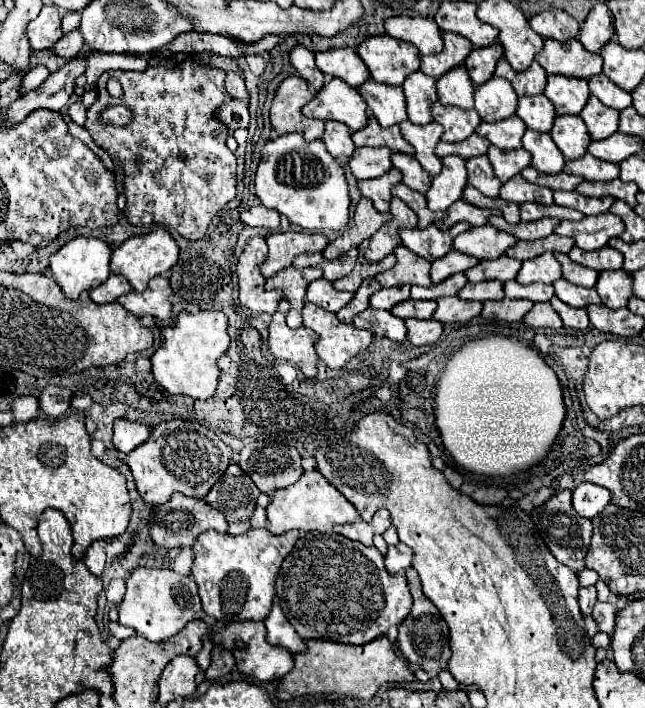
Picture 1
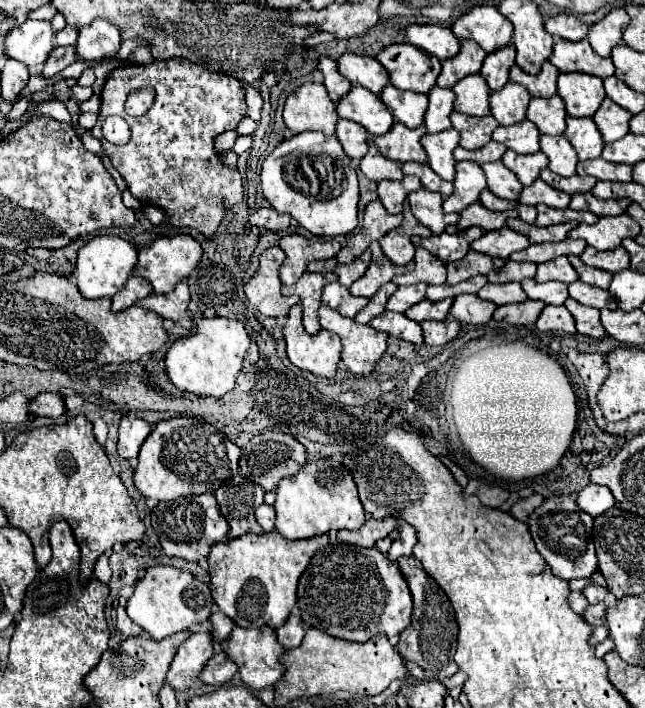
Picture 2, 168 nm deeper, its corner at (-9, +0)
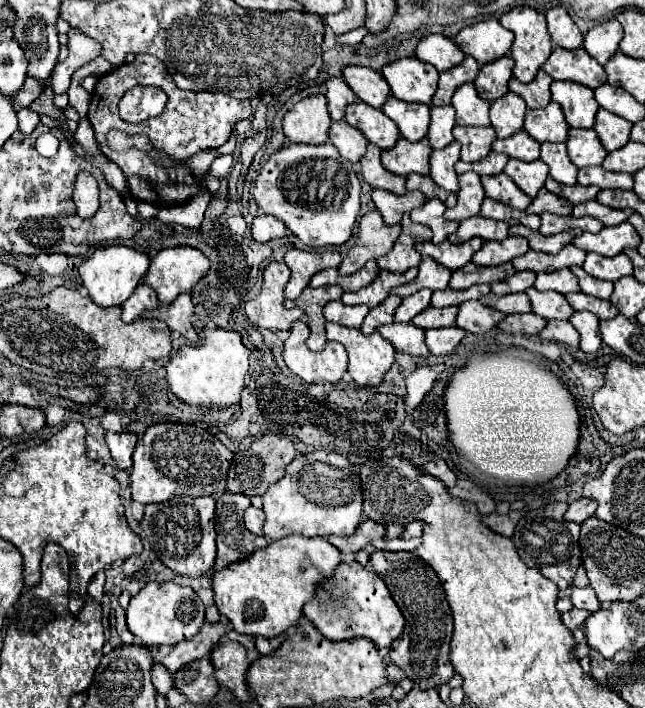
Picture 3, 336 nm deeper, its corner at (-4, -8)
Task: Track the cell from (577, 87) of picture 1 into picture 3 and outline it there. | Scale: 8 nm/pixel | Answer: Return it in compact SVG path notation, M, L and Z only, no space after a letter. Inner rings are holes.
M553 82L551 98L561 104L565 120L571 128L593 128L599 104L591 88L577 82Z

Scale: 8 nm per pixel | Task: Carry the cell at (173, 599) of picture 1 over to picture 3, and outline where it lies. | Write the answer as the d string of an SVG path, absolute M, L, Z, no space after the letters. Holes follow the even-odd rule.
M149 582L137 596L131 598L127 608L127 626L129 630L143 640L145 646L161 644L179 644L181 640L193 638L205 622L205 606L197 592L175 582Z

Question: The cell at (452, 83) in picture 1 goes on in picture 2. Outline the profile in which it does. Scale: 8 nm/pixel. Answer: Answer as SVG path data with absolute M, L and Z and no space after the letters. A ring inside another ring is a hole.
M480 74L462 78L458 84L454 84L452 90L456 94L454 108L458 112L468 114L468 116L486 116L486 114L490 114L490 106L488 106L490 88L488 88L486 80L482 80Z

